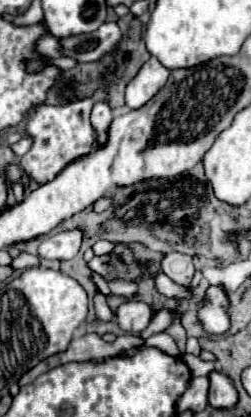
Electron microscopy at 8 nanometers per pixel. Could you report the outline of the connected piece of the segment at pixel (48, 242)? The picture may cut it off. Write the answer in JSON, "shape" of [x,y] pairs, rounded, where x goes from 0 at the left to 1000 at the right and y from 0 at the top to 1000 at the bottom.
{"shape":[[[267,552],[235,556],[203,571],[171,571],[147,604],[179,624],[275,624],[307,609],[323,590],[323,552]]]}

